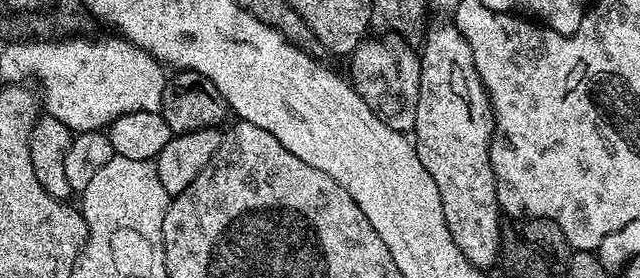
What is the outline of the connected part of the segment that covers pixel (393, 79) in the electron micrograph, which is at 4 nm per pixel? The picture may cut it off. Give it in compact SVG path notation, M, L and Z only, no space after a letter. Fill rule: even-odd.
M397 34L371 35L362 41L348 57L350 72L348 79L356 94L368 102L368 110L397 132L413 133L416 122L416 102L420 98L420 70L422 61L419 53L412 49L411 41ZM374 36L374 37L373 37Z

